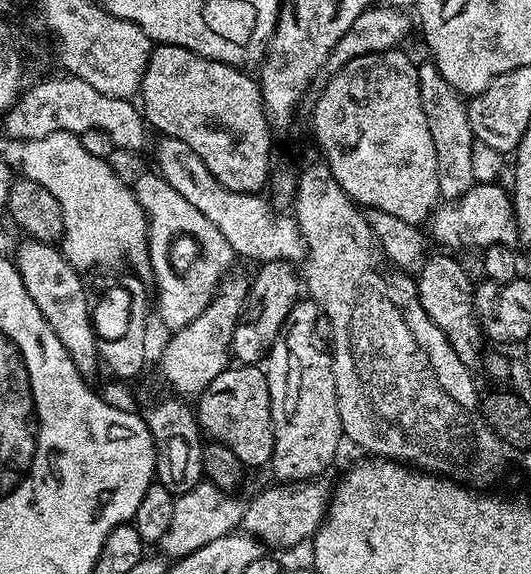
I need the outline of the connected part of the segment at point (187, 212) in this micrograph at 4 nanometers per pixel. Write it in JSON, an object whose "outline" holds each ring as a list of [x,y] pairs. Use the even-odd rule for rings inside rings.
{"outline":[[[158,171],[141,173],[133,180],[133,187],[137,202],[147,215],[147,253],[151,263],[151,276],[153,281],[155,280],[153,296],[154,299],[155,296],[159,299],[159,320],[165,327],[171,328],[170,330],[184,328],[205,310],[205,306],[209,306],[221,281],[232,271],[231,263],[237,260],[236,252],[222,237],[220,230],[217,230],[192,203],[177,194]],[[183,235],[192,236],[203,251],[199,265],[188,276],[178,276],[171,269],[171,239]]]}

